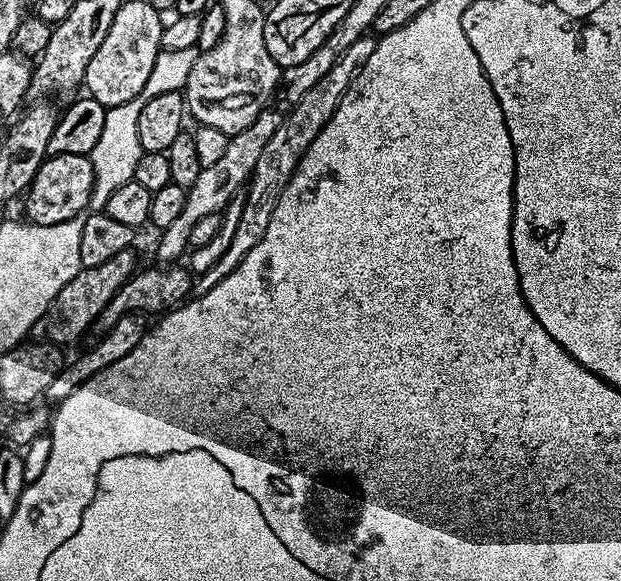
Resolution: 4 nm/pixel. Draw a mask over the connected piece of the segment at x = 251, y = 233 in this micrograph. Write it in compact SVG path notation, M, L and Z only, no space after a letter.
M372 34L358 38L358 42L354 42L354 46L350 46L346 54L342 54L342 58L334 62L334 67L323 78L318 78L318 82L314 82L314 86L310 86L310 90L306 90L306 94L302 94L302 98L289 107L292 109L287 109L282 126L274 130L270 142L266 142L262 149L258 166L254 166L252 179L243 193L242 219L238 222L238 230L234 230L234 238L230 238L230 247L226 249L226 254L222 254L222 258L218 258L218 262L214 262L214 266L210 266L210 270L199 273L193 279L193 297L199 298L202 294L214 290L214 286L218 286L218 282L222 282L222 278L233 272L242 262L242 258L246 258L246 254L250 254L250 250L254 250L254 246L262 242L262 234L266 234L266 226L270 226L274 206L278 206L278 198L282 198L282 190L286 190L298 162L306 154L310 142L314 142L326 122L330 122L334 110L338 110L338 102L342 102L346 90L352 85L352 79L364 65L364 59L374 54L377 43L377 37Z

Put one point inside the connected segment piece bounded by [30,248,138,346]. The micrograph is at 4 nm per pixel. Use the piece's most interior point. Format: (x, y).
(75, 308)

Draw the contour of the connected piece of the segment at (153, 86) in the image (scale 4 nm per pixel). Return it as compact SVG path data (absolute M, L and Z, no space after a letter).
M196 48L186 50L163 50L154 62L154 70L150 70L150 78L146 78L146 86L130 102L122 102L122 106L114 106L106 111L106 123L102 126L102 138L98 138L98 146L90 154L90 159L96 171L96 181L92 187L91 207L103 209L106 198L118 190L118 186L126 186L134 174L134 166L138 166L140 157L140 143L138 142L138 114L150 98L167 92L180 92L190 78L190 70L194 70L194 62L198 55Z

